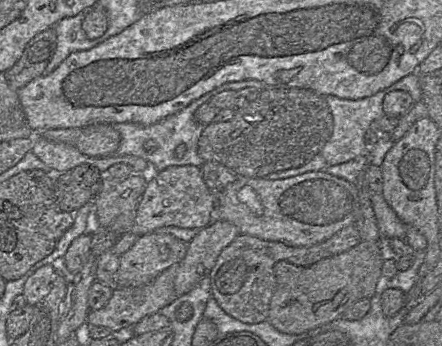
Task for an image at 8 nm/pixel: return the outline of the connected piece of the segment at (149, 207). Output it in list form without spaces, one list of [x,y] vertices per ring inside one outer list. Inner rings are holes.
[[[148,163],[148,171],[143,172],[143,177],[146,187],[131,227],[131,232],[137,236],[166,226],[201,229],[214,219],[215,196],[203,179],[201,167],[177,165],[157,171]]]

